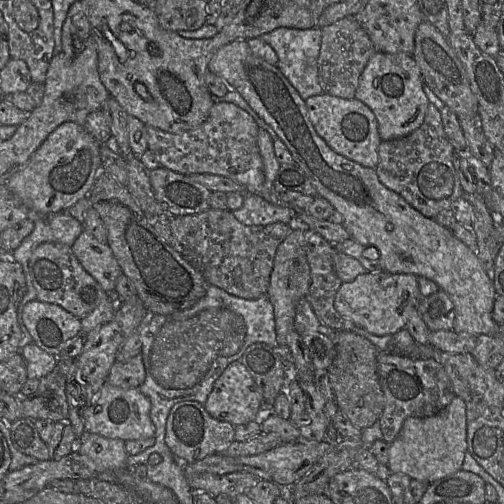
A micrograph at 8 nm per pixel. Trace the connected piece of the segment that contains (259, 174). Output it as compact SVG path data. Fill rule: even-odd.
M214 102L206 120L197 128L183 133L165 132L151 126L145 126L145 129L147 149L157 157L161 167L184 175L212 174L227 177L241 184L247 193L258 195L274 205L288 206L282 202L280 194L274 191L274 187L272 188L266 182L263 161L257 143L259 127L247 112L235 104L230 102Z

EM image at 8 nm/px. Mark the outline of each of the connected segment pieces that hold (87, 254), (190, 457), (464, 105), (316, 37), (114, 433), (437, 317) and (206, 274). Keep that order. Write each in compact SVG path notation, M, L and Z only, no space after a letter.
M83 231L71 246L83 268L108 294L114 293L121 268L107 243L101 243L87 231Z
M196 401L176 403L167 417L165 443L172 453L186 463L201 460L227 446L234 439L232 424L212 417L202 404Z
M425 19L415 33L415 47L412 54L425 85L449 107L459 118L479 119L478 101L470 88L466 69L450 45L448 37Z
M317 26L309 29L280 27L260 38L274 49L278 56L276 67L303 100L324 93L318 79L317 65L322 38L321 28Z
M104 384L93 398L93 403L83 413L86 433L125 442L154 437L155 426L150 417L151 402L139 388L120 388Z
M441 289L421 297L416 307L430 332L453 329L455 309L450 297Z
M212 208L198 214L171 217L169 226L171 247L198 270L208 283L231 295L250 300L267 294L277 248L293 230L293 226L280 222L265 226L247 226L239 222L228 209Z

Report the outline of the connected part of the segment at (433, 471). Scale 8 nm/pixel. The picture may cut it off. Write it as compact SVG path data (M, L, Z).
M455 396L441 412L430 417L408 417L398 436L389 444L386 465L392 474L403 474L411 480L432 483L461 470L467 447L466 404Z

